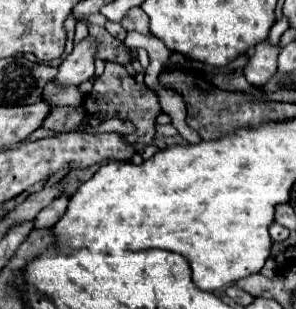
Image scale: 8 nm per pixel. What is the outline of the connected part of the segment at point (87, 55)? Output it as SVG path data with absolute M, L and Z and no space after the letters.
M86 37L74 45L74 51L62 61L58 67L58 77L54 79L60 85L80 85L94 77L94 55L96 55L96 39Z

